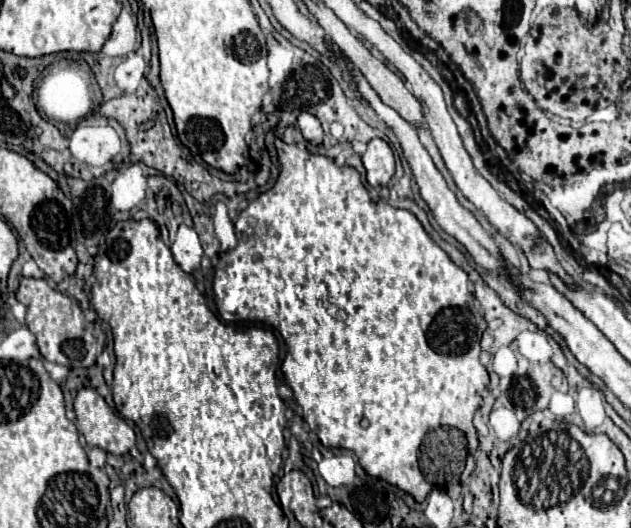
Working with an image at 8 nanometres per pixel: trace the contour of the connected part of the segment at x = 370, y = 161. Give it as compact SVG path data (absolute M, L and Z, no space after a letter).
M372 139L368 143L366 153L362 155L362 163L368 171L368 183L372 187L384 187L394 175L394 155L386 141Z

